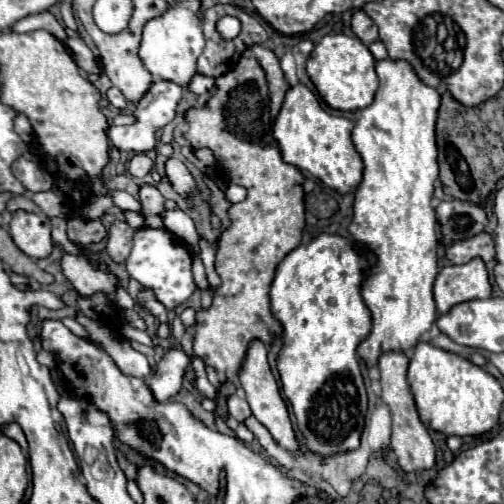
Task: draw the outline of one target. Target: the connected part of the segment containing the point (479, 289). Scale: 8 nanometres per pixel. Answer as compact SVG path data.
M473 258L461 266L445 266L435 280L433 286L437 312L445 314L459 302L475 300L475 298L489 298L491 284L485 270L485 262Z

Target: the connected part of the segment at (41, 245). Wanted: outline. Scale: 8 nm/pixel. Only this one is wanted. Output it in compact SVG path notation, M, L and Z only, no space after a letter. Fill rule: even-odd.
M21 210L15 212L11 220L11 238L27 256L35 260L49 258L53 250L51 222L45 214L33 214Z

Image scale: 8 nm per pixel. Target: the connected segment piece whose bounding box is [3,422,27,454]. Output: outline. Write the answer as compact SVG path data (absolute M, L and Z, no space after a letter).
M11 422L11 424L7 424L5 426L5 430L3 430L3 434L7 436L7 438L11 438L11 440L15 440L21 448L23 448L23 452L27 454L27 440L25 440L25 436L23 436L23 432L21 432L21 428L15 424L15 422Z

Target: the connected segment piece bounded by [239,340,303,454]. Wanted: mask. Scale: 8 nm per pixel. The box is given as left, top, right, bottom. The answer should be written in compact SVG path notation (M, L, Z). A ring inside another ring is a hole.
M255 340L249 350L247 350L247 356L245 356L245 362L243 362L243 368L241 368L241 374L239 374L239 380L241 380L241 386L247 394L247 402L251 406L251 412L253 416L271 432L271 436L275 438L275 442L289 450L289 452L297 452L297 454L303 454L301 446L299 446L299 440L295 436L295 430L293 430L293 424L291 424L291 418L289 418L289 410L287 410L287 404L285 400L281 398L281 392L279 392L279 386L277 386L277 380L275 376L271 374L271 368L269 368L269 362L267 362L267 348L263 342Z

